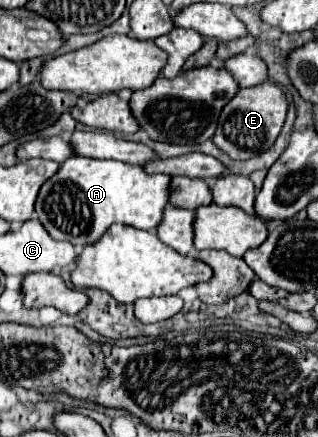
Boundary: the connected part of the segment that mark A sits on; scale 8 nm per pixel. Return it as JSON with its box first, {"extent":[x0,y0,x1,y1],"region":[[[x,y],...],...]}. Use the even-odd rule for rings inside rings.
{"extent":[36,157,172,247],"region":[[[70,157],[70,161],[64,161],[58,173],[42,185],[36,199],[36,215],[52,239],[86,247],[98,241],[112,223],[124,223],[146,231],[156,229],[170,203],[170,181],[172,177],[150,175],[140,165]]]}

